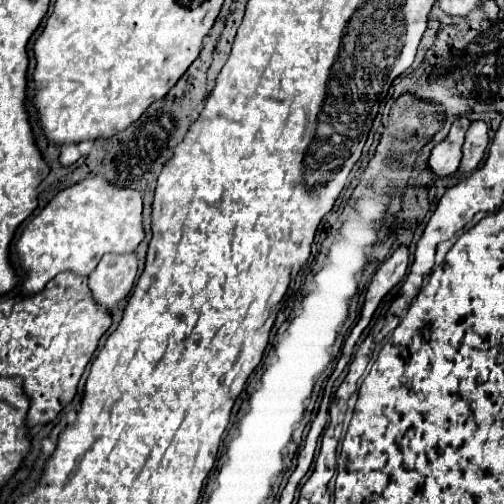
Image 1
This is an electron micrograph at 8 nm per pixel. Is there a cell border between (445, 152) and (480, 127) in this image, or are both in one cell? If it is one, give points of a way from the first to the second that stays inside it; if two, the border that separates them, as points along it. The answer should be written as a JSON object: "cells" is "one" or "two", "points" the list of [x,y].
{"cells":"two","points":[[457,174],[462,162],[462,149],[465,141],[465,136],[468,132],[468,129],[470,128],[471,122]]}

